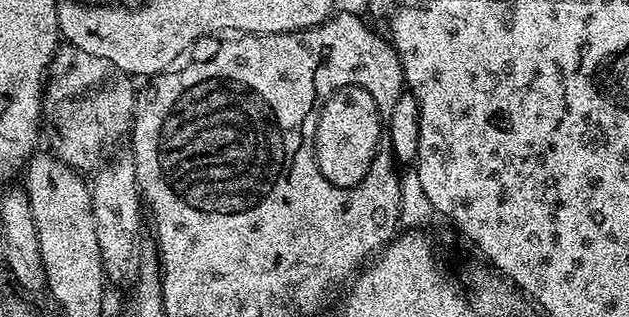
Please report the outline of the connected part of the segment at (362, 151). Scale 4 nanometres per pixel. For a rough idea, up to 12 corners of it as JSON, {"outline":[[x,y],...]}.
{"outline":[[336,88],[313,153],[323,178],[355,186],[383,144],[365,88]]}

